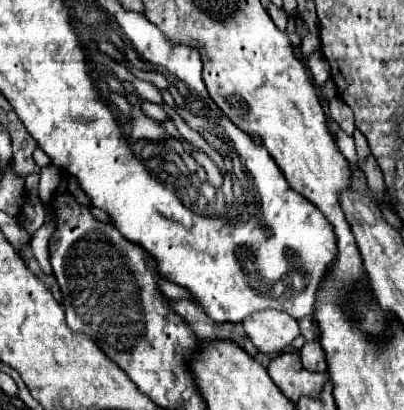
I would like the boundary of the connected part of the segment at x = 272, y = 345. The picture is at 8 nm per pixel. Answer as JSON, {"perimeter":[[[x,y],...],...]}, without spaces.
{"perimeter":[[[276,309],[256,313],[242,325],[256,349],[266,355],[280,353],[282,349],[290,347],[292,341],[300,335],[298,321]]]}

